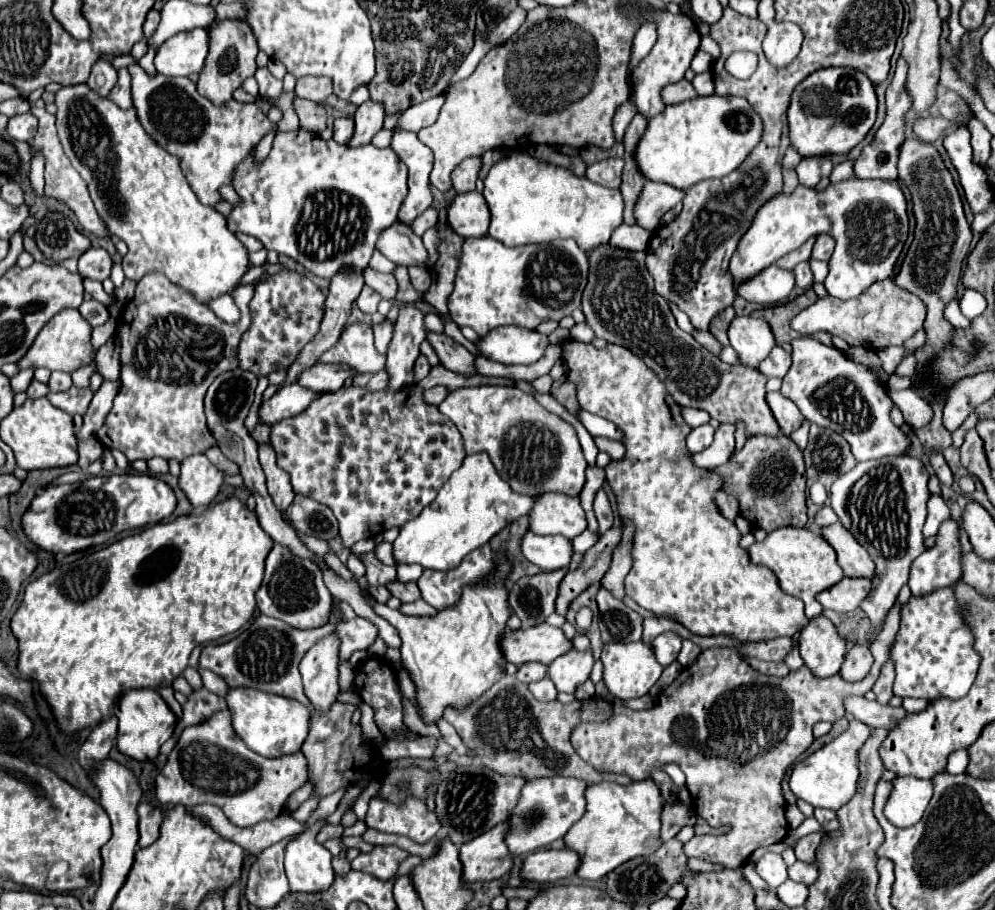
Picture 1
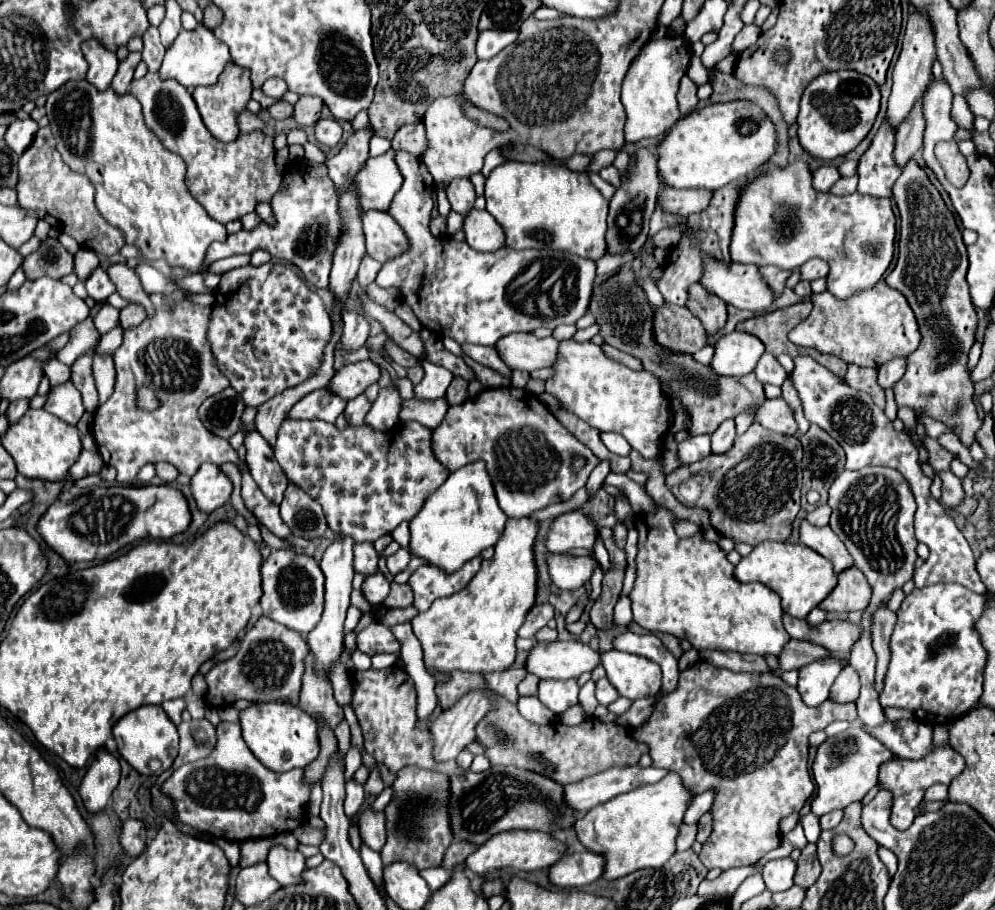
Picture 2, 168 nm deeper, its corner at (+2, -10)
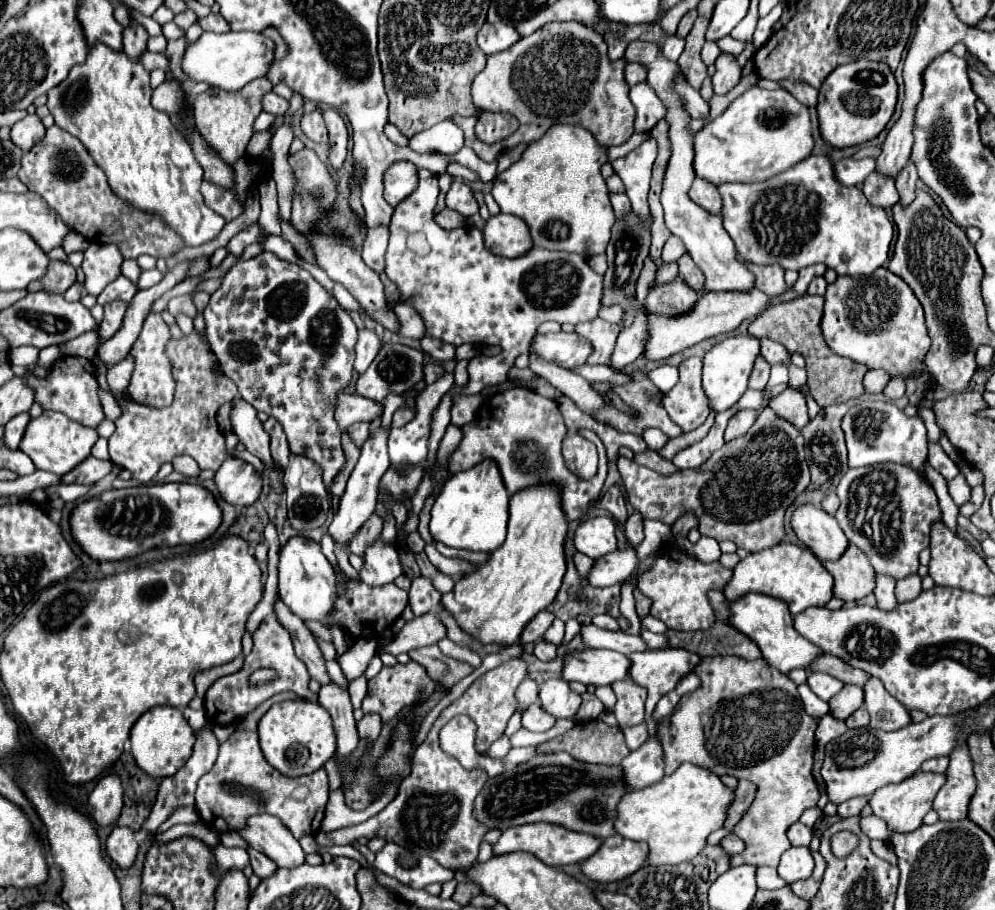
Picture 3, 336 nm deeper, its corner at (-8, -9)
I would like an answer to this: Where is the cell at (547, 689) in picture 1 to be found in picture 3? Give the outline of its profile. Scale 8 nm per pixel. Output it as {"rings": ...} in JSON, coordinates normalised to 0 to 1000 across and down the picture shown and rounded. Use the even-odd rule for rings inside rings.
{"rings":[[[536,773],[526,784],[526,799],[536,805],[548,805],[558,797],[558,788],[552,786],[542,773]]]}

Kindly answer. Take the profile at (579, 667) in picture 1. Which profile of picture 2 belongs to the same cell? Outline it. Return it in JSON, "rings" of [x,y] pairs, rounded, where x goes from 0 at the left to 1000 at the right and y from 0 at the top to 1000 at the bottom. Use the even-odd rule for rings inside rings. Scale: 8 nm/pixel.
{"rings":[[[544,747],[542,749],[542,769],[558,785],[566,785],[570,778],[580,774],[582,754],[580,747]]]}

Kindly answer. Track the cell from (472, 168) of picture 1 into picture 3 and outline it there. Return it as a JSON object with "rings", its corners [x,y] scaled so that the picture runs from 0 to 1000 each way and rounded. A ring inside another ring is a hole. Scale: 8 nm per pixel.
{"rings":[[[457,199],[449,212],[449,227],[461,232],[467,238],[481,234],[481,223],[475,214],[475,208],[467,199]]]}

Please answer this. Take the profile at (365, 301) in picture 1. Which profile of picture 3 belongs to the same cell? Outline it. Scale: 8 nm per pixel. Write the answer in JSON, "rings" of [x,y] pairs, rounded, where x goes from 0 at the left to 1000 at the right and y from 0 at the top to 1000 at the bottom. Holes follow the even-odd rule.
{"rings":[[[361,362],[361,370],[359,370],[359,379],[357,379],[357,388],[359,388],[359,395],[357,395],[357,405],[359,410],[365,410],[371,399],[377,395],[379,386],[381,386],[381,370],[371,364],[371,362]]]}

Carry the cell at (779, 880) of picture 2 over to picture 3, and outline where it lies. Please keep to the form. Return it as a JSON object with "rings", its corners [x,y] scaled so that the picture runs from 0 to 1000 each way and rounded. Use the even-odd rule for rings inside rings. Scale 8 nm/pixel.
{"rings":[[[795,931],[785,940],[785,948],[781,953],[783,964],[795,973],[803,966],[811,966],[817,957],[817,942],[811,931]]]}

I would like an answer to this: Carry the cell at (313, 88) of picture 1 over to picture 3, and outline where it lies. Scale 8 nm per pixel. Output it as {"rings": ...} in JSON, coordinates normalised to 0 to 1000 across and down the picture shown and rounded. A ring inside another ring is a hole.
{"rings":[[[317,120],[313,124],[305,124],[303,142],[317,157],[329,157],[329,153],[331,153],[329,140],[327,140],[327,133],[325,133],[325,124],[321,120]]]}

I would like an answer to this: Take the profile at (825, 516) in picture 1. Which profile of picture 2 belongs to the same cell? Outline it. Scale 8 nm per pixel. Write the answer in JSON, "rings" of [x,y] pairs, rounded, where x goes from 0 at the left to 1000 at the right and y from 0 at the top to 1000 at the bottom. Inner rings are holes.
{"rings":[[[823,554],[819,560],[815,560],[815,563],[811,565],[811,571],[813,571],[817,578],[831,578],[831,576],[833,576],[833,567],[835,567],[833,554]]]}

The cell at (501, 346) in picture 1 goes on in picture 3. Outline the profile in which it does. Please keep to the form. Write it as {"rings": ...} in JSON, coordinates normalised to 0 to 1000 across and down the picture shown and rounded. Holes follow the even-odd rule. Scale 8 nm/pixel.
{"rings":[[[550,366],[538,368],[534,375],[534,386],[552,399],[576,399],[564,401],[568,405],[586,401],[594,388],[594,379],[580,366]]]}

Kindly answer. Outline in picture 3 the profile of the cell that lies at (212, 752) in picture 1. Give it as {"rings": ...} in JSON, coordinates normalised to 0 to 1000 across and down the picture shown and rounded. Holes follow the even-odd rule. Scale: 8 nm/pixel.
{"rings":[[[238,801],[230,808],[228,814],[222,816],[216,843],[200,856],[196,869],[196,889],[202,902],[220,918],[230,913],[242,913],[246,911],[250,898],[268,893],[282,900],[282,904],[290,909],[294,920],[303,922],[321,913],[331,876],[329,865],[331,860],[327,845],[296,856],[280,849],[266,836],[260,823],[258,805]]]}

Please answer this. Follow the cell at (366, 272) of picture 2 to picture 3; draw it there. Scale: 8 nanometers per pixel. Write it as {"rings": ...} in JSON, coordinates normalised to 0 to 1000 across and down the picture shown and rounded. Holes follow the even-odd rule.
{"rings":[[[379,249],[379,252],[369,252],[367,269],[365,269],[365,287],[369,293],[373,293],[379,300],[385,300],[387,296],[387,276],[391,267],[391,252],[389,249]]]}

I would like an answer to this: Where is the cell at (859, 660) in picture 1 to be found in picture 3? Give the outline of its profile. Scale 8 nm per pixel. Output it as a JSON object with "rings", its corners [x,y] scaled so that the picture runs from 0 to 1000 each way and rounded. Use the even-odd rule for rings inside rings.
{"rings":[[[849,753],[847,759],[843,759],[835,770],[835,786],[843,790],[851,790],[855,784],[859,784],[867,775],[867,755],[863,753]]]}

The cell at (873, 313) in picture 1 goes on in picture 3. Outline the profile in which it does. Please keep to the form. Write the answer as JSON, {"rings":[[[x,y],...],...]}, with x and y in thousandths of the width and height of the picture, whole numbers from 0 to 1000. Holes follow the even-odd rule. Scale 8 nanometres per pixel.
{"rings":[[[883,293],[869,307],[841,304],[837,313],[831,313],[825,364],[829,377],[841,390],[867,399],[873,405],[889,405],[893,412],[914,414],[918,408],[924,408],[926,392],[936,379],[926,333],[914,313],[891,293]]]}

